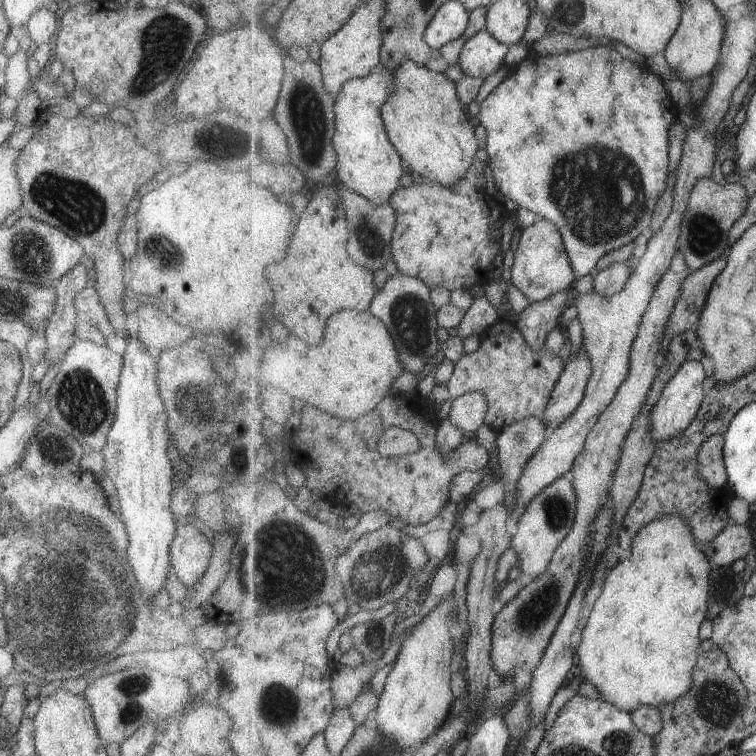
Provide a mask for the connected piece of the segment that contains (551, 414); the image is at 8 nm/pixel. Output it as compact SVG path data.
M582 345L579 351L571 352L542 418L549 428L555 430L578 409L585 398L591 373L592 362Z

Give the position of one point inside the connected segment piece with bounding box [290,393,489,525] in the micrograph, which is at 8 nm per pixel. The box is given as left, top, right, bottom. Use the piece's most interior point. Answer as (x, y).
(334, 453)

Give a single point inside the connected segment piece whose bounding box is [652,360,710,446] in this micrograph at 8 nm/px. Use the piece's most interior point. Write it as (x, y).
(681, 401)

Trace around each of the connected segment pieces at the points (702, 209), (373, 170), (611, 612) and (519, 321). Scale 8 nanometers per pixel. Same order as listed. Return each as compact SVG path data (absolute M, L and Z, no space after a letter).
M711 176L702 178L695 185L688 202L684 223L681 225L679 239L679 249L683 251L693 272L728 253L730 230L742 216L745 216L749 204L749 194L741 182L722 185Z
M380 65L366 77L347 81L336 98L336 133L334 147L338 154L338 163L334 176L349 190L366 196L373 204L380 205L390 202L393 193L400 187L401 176L408 171L405 160L398 148L391 142L386 132L386 124L382 112L386 103L398 92L398 80L394 71Z
M663 515L661 518L646 524L634 538L631 553L631 558L619 561L606 576L601 594L595 602L586 625L582 629L580 645L578 646L581 674L587 682L592 683L605 700L618 706L621 710L629 712L633 712L643 705L660 708L662 704L671 704L681 695L690 691L694 666L700 655L698 645L701 644L701 636L699 636L699 628L707 619L707 611L710 609L709 580L711 580L711 567L713 565L705 550L701 548L701 542L696 539L692 524L681 515Z
M567 291L551 295L542 301L530 302L515 321L526 341L539 350L546 346L549 333L559 324L559 316L567 306Z

